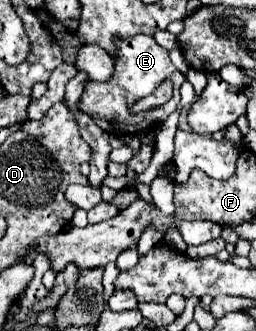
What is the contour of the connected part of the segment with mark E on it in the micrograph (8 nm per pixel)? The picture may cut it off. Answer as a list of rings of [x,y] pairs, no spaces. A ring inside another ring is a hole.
[[[137,35],[131,39],[121,39],[117,41],[117,61],[115,61],[115,73],[111,77],[111,81],[91,81],[89,89],[85,89],[83,97],[81,97],[81,111],[87,113],[89,117],[93,117],[93,121],[105,129],[109,135],[137,135],[139,131],[151,129],[157,123],[163,123],[179,105],[181,95],[179,95],[179,87],[185,81],[185,75],[181,71],[175,69],[175,65],[169,59],[169,51],[165,47],[161,47],[153,37],[149,35]],[[165,79],[171,79],[173,83],[173,97],[155,109],[143,111],[143,113],[131,113],[131,107],[141,99],[151,95]]]

